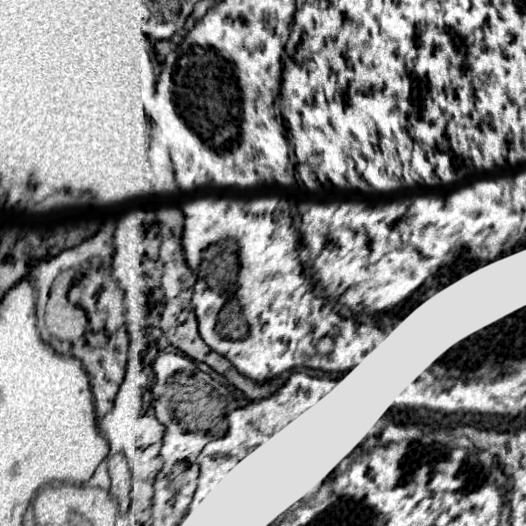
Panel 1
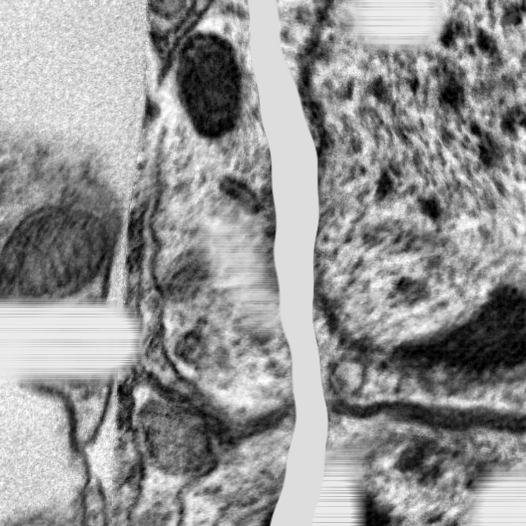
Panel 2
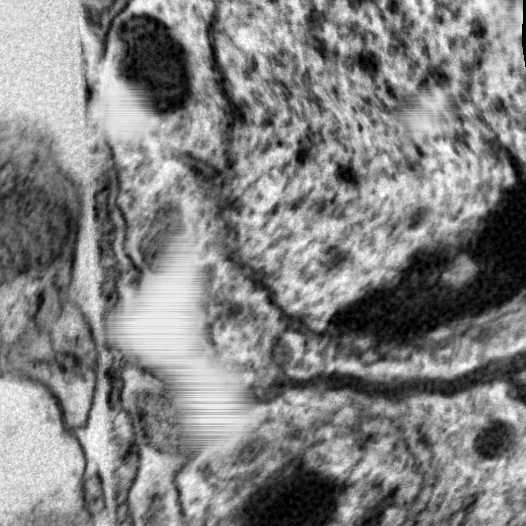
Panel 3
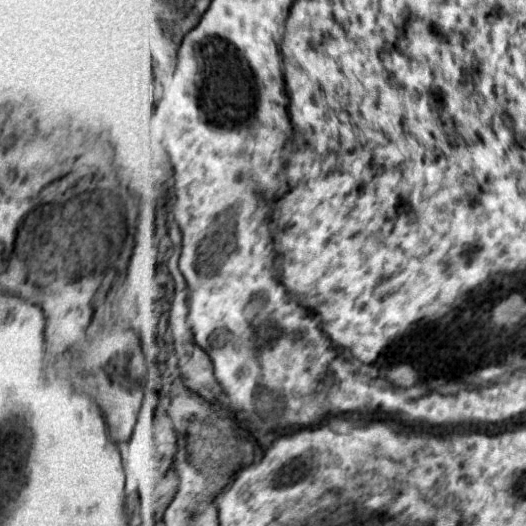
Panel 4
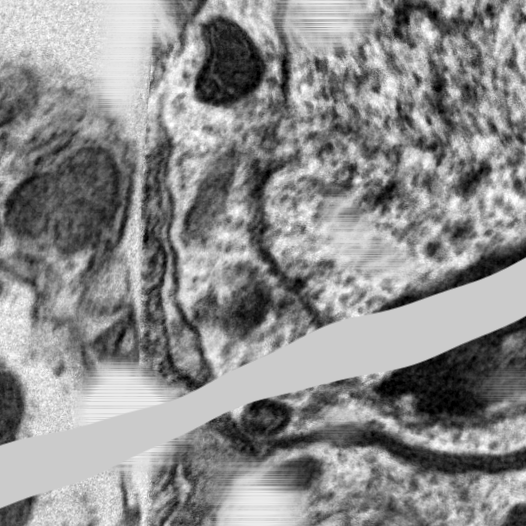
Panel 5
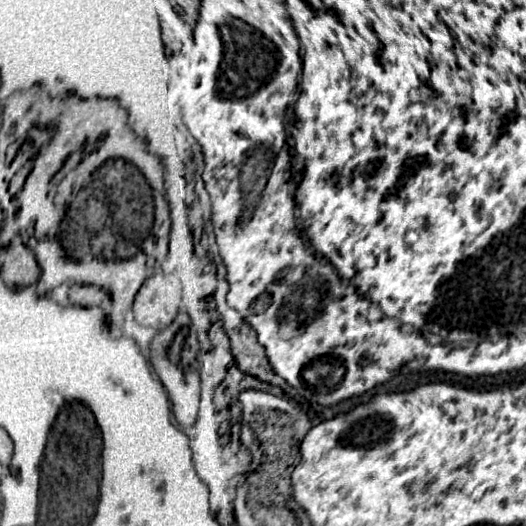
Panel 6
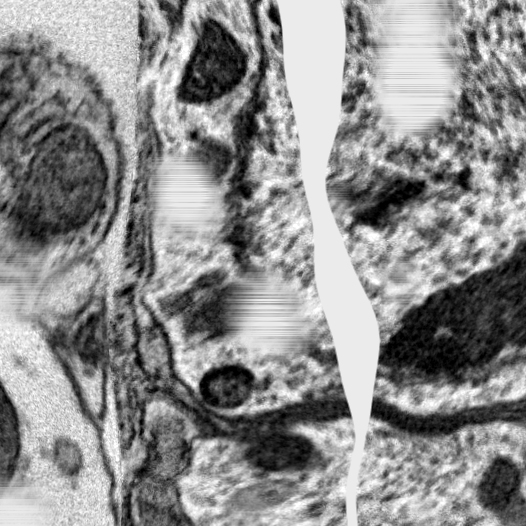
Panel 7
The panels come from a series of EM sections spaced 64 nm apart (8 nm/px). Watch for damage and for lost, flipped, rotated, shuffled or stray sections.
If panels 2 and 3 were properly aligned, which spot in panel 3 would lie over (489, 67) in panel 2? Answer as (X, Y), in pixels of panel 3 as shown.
(401, 30)

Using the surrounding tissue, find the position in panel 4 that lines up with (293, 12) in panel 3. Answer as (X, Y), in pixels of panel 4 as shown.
(364, 42)

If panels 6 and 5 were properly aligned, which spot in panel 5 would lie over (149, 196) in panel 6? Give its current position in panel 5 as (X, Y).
(111, 178)

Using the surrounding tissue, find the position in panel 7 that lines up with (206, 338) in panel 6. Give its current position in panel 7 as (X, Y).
(114, 333)

